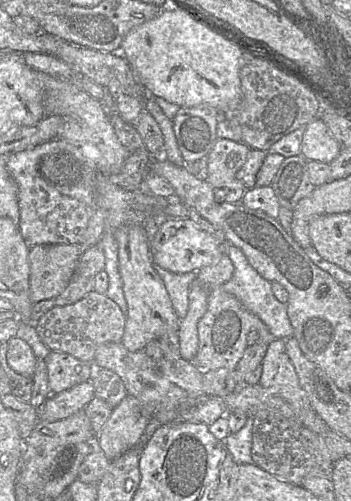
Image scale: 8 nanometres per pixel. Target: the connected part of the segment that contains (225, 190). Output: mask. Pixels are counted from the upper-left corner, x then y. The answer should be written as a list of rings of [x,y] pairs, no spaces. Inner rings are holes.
[[[218,138],[211,151],[206,157],[207,160],[207,179],[214,192],[217,202],[235,203],[241,202],[246,188],[240,179],[237,179],[237,172],[247,160],[250,148],[243,142],[235,142],[229,139]]]

